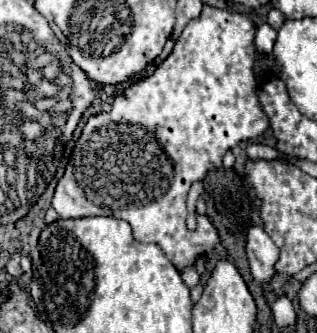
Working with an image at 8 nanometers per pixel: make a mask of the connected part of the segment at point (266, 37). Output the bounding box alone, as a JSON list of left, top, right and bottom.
[256,24,276,52]

